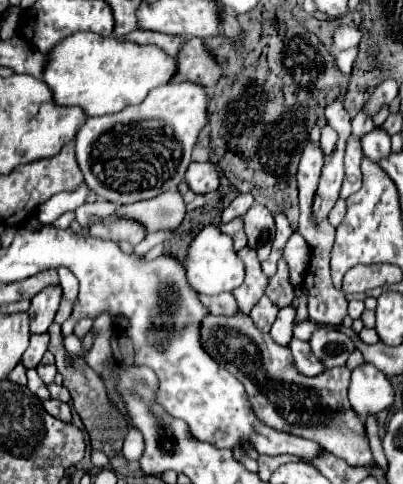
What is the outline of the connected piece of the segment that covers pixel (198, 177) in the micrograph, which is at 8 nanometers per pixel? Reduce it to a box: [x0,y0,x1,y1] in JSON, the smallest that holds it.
[185,162,219,194]

